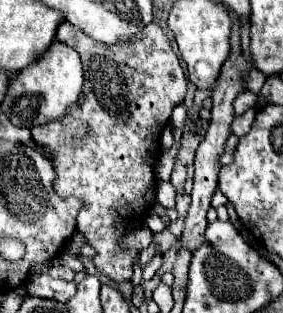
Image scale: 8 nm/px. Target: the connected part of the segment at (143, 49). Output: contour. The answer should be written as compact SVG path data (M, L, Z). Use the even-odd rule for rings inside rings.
M61 22L57 30L57 40L79 52L85 72L83 94L77 104L73 104L65 120L45 124L45 128L33 128L33 142L45 148L53 158L53 170L57 172L53 188L61 198L79 198L83 202L77 214L77 232L85 236L85 242L95 248L93 264L113 282L129 282L133 276L133 262L139 256L135 248L123 248L121 240L127 232L143 226L157 204L155 200L155 164L161 156L161 132L169 124L171 112L177 104L185 100L187 80L179 58L171 50L169 40L157 24L149 24L143 32L127 40L125 44L101 44L69 22Z

